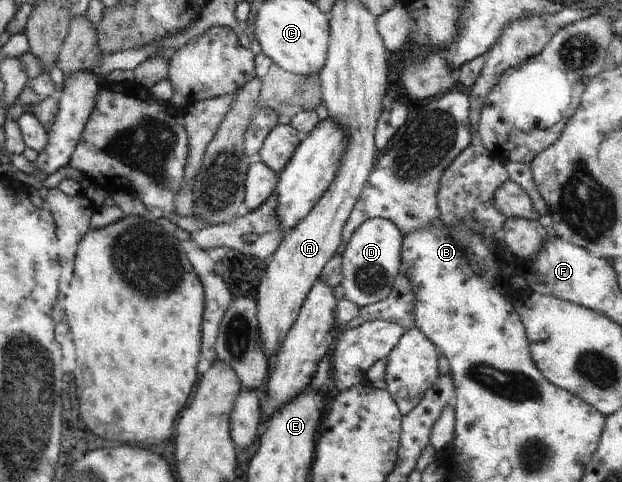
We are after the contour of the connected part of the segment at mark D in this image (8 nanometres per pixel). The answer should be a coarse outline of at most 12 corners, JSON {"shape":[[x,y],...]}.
{"shape":[[362,222],[342,253],[342,290],[360,307],[388,298],[405,235]]}

